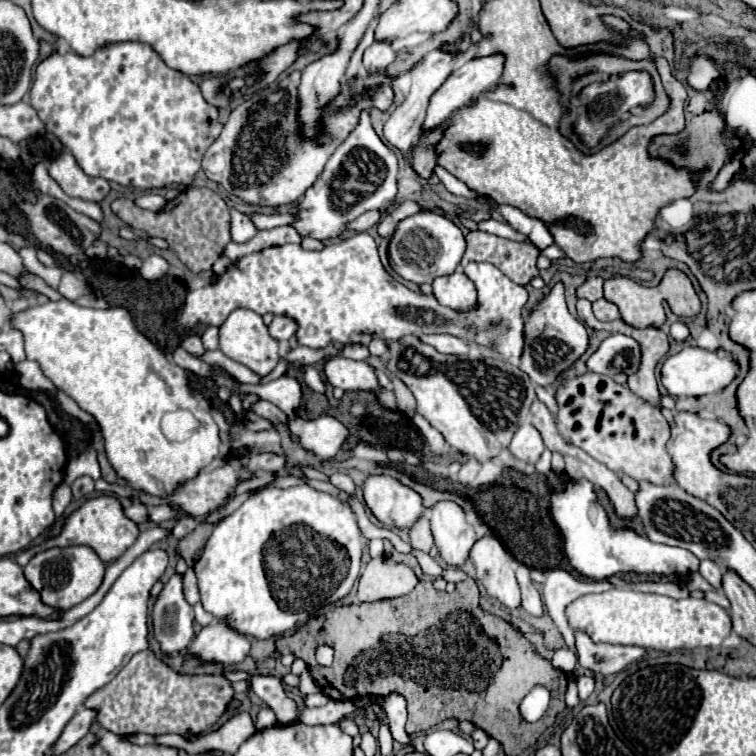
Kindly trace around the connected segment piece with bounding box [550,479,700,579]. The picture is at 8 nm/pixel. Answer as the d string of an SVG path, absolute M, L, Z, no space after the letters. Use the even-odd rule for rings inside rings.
M574 479L562 491L550 495L550 513L562 533L562 545L568 561L576 571L590 579L606 579L616 573L656 573L656 575L682 575L698 571L700 559L686 549L652 543L632 529L614 529L606 517L604 507L596 501L594 485L586 479Z

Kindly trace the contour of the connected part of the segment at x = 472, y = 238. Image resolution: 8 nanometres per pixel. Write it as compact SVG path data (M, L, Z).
M470 231L466 235L466 243L468 249L460 261L462 267L470 261L486 261L496 265L518 285L528 285L534 277L540 277L540 269L536 265L540 251L532 243L504 239L486 231Z

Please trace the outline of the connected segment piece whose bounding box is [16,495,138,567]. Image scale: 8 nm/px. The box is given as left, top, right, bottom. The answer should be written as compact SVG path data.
M102 495L102 497L92 497L88 499L82 507L78 507L76 511L72 511L66 519L64 519L64 525L62 525L62 531L60 535L52 537L52 539L46 539L44 543L36 545L36 547L28 547L24 551L18 553L16 557L16 563L18 565L26 565L38 551L44 551L44 549L52 549L52 547L68 547L68 545L88 545L96 551L96 555L108 563L108 561L114 561L118 559L138 537L138 527L134 521L130 521L124 511L122 511L122 505L118 503L116 497L108 497L108 495Z

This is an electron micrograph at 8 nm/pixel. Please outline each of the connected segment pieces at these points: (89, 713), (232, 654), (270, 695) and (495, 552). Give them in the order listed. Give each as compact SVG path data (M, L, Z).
M80 709L80 711L70 719L70 723L64 727L62 735L58 737L58 741L56 741L54 747L52 747L52 753L54 753L54 755L66 753L72 745L76 745L76 743L90 731L92 721L94 721L94 711L92 711L92 709Z
M216 619L214 623L202 627L188 649L204 661L238 665L250 651L250 639L228 625L228 619Z
M240 669L224 671L224 677L228 681L248 681L252 685L252 691L276 713L276 719L280 723L290 723L298 717L298 703L290 699L284 691L284 685L274 675L250 675Z
M492 531L472 545L470 561L476 565L476 581L486 587L488 595L500 599L508 609L520 605L514 557Z

